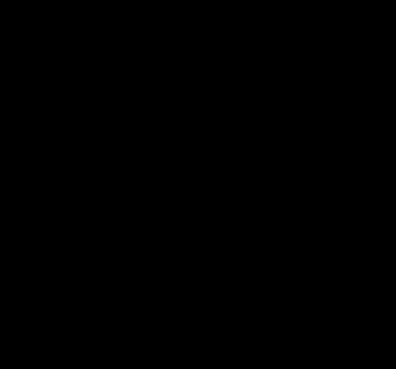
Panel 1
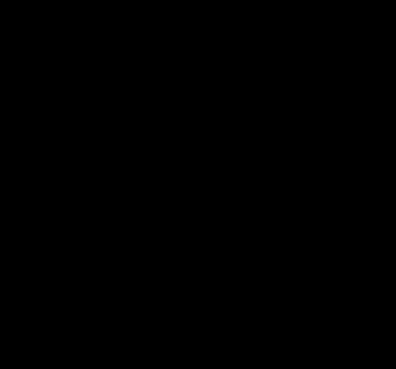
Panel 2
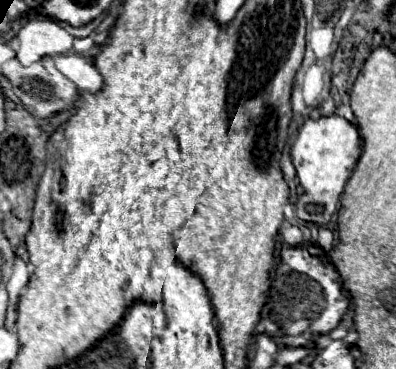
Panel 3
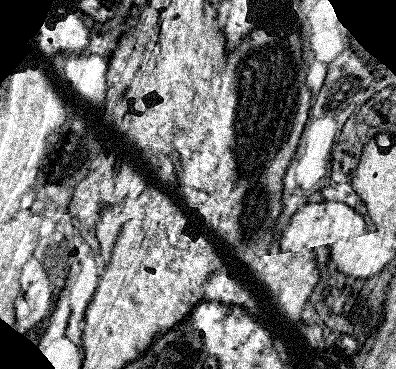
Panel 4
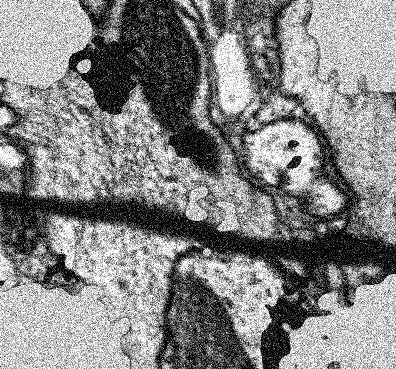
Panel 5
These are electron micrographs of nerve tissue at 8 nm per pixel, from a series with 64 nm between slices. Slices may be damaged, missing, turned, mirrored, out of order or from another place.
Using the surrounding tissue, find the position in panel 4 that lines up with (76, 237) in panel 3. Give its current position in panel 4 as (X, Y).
(154, 233)

